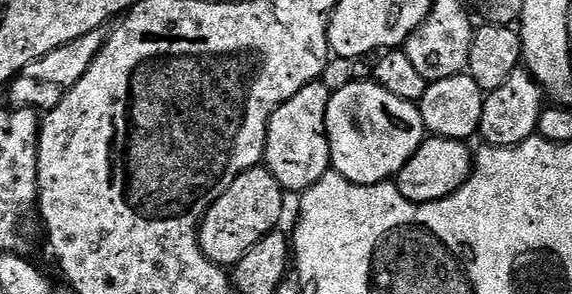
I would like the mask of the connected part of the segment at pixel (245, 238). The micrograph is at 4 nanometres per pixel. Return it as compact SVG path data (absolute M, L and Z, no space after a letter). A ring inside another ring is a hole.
M263 165L241 170L237 175L240 176L209 205L198 223L200 248L212 263L237 264L257 240L277 226L276 218L286 198L280 182Z

